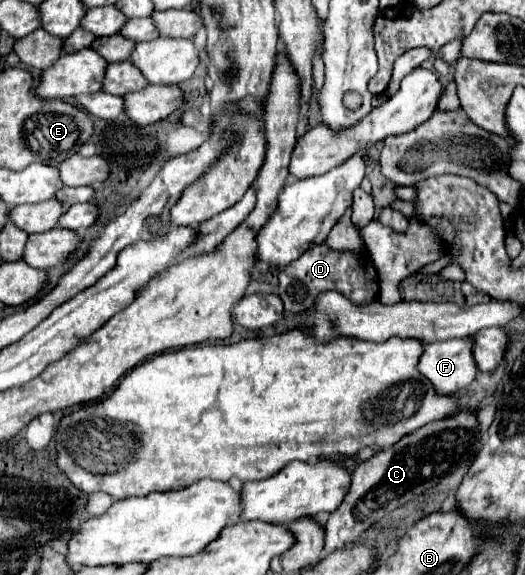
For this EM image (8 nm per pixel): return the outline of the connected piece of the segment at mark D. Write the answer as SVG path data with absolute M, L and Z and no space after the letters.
M318 244L308 248L300 258L292 260L292 264L284 266L278 274L280 278L280 298L284 302L286 312L300 312L300 308L308 308L312 298L316 298L324 290L344 292L344 296L356 300L376 300L378 298L378 270L374 268L370 254L366 248L358 252L350 250L332 250L328 244Z

